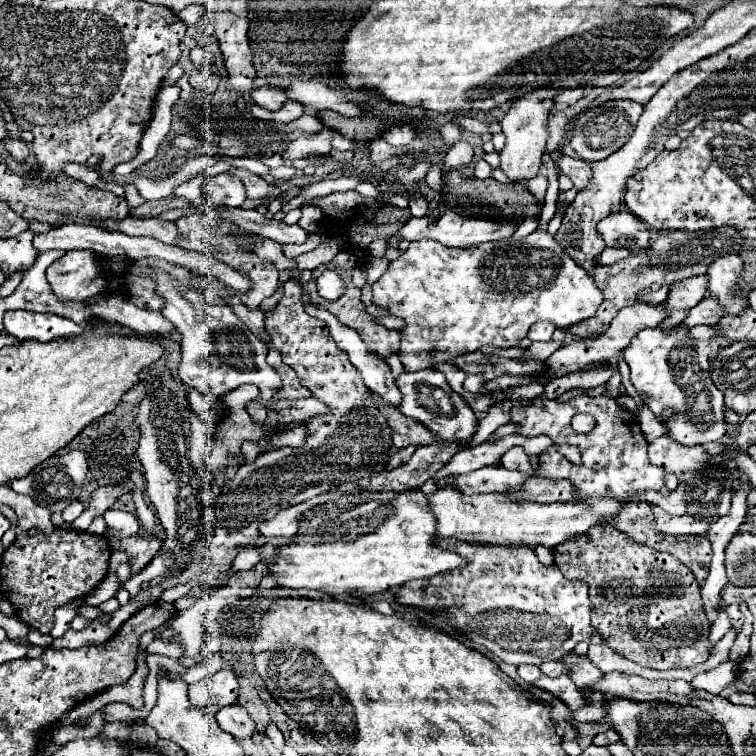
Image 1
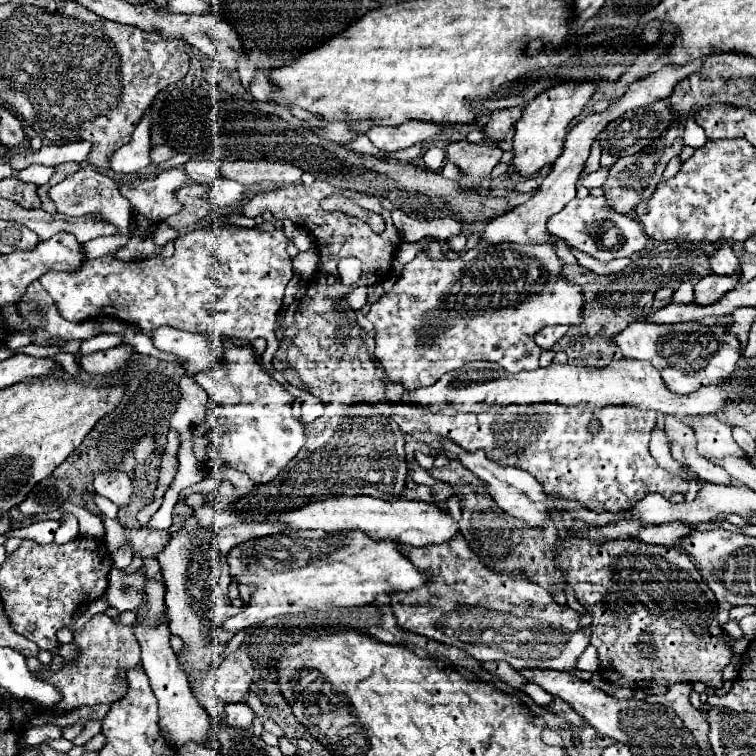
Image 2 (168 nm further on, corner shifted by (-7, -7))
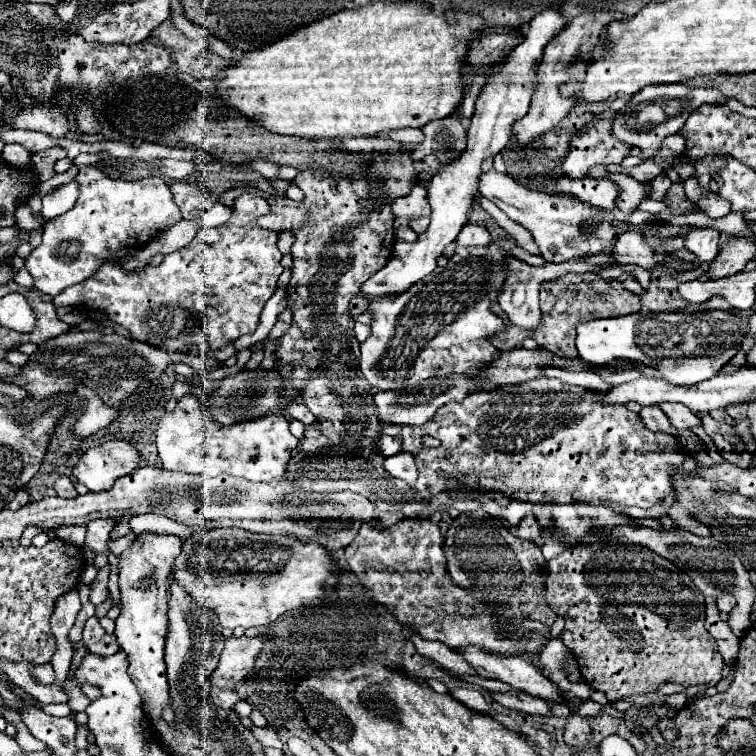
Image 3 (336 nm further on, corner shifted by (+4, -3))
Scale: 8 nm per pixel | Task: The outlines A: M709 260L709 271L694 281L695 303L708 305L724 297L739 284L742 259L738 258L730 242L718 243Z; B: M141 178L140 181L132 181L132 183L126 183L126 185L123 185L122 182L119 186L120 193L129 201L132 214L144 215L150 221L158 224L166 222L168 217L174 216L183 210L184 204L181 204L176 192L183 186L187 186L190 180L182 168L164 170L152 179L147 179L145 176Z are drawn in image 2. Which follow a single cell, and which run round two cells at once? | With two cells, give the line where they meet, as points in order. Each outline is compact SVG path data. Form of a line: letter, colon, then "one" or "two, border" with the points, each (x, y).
A: two, border (739, 269), (731, 275), (708, 272)
B: one

